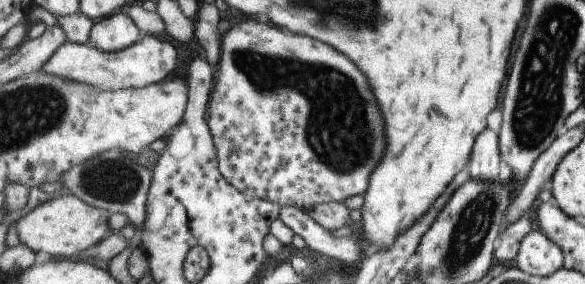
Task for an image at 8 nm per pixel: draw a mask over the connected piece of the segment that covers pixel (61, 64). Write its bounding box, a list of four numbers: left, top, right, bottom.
[43,35,178,91]

